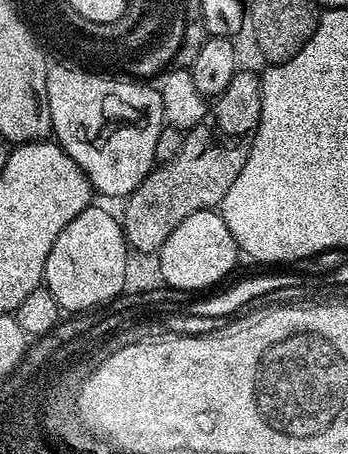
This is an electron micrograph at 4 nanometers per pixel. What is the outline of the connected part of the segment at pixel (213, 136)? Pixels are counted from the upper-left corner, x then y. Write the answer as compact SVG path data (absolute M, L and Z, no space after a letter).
M206 111L204 118L185 132L181 152L173 160L154 167L149 177L124 201L123 227L128 247L134 253L156 254L183 218L204 208L216 209L227 190L231 190L231 182L239 178L256 133L257 127L241 118L213 118Z

